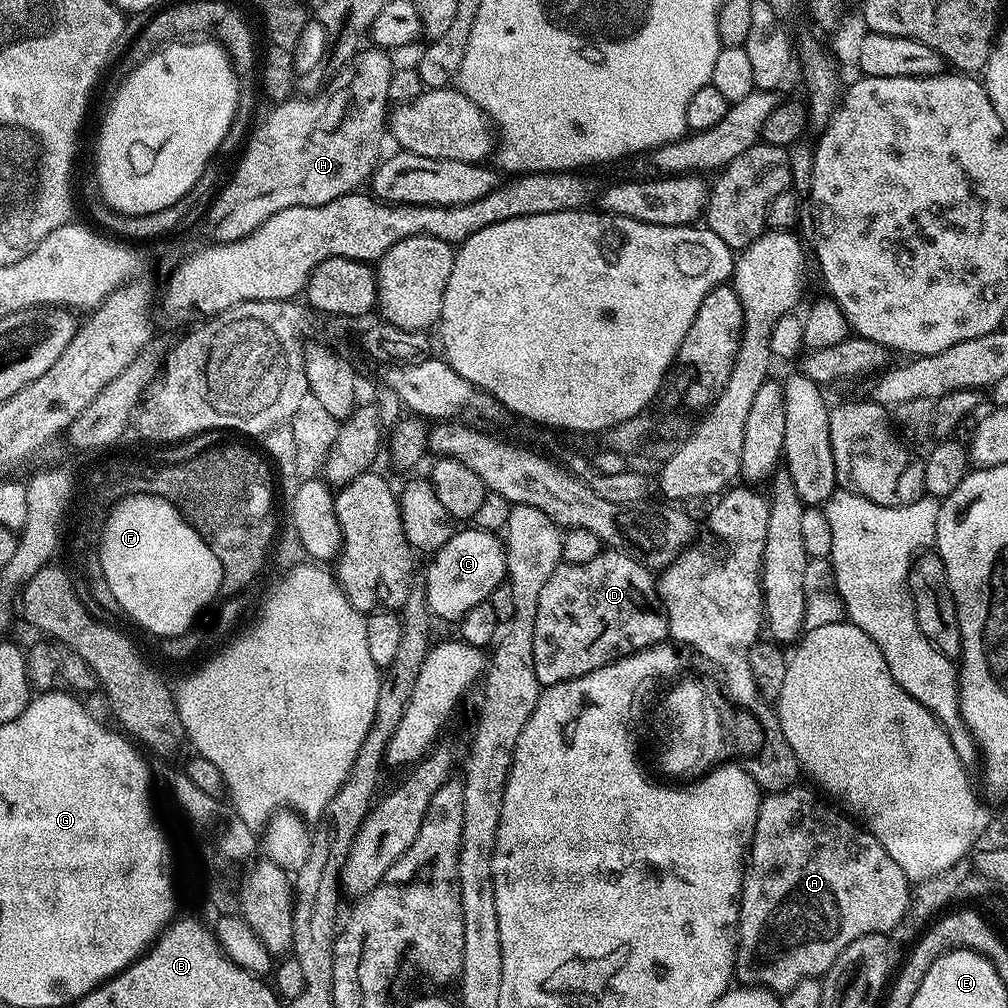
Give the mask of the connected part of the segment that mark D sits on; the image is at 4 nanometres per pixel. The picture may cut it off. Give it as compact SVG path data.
M602 550L581 564L561 562L554 574L550 574L546 586L542 586L534 630L534 674L538 674L542 686L590 674L632 652L653 648L669 639L668 616L660 602L660 589L653 569L624 550Z

